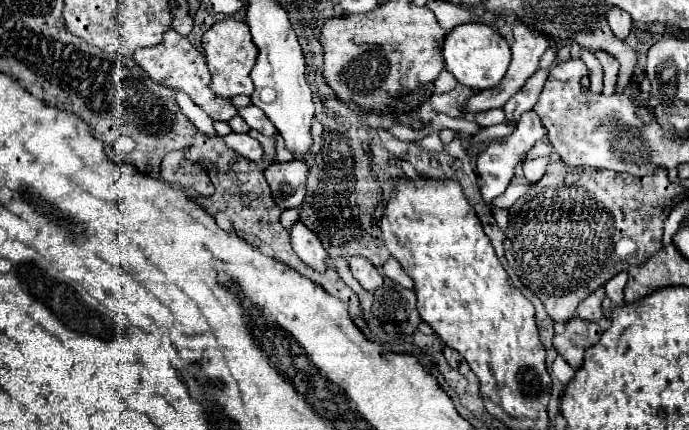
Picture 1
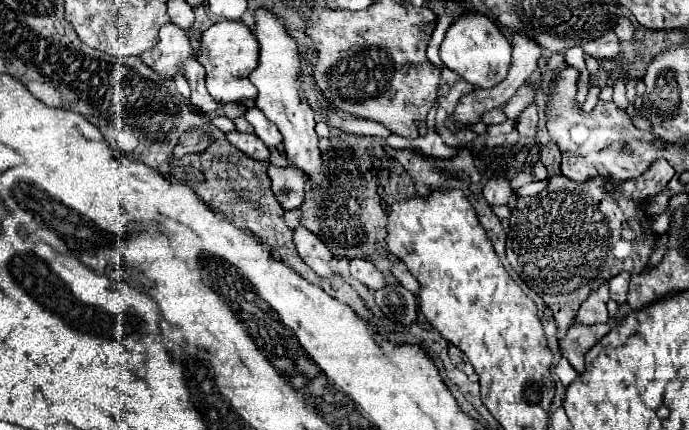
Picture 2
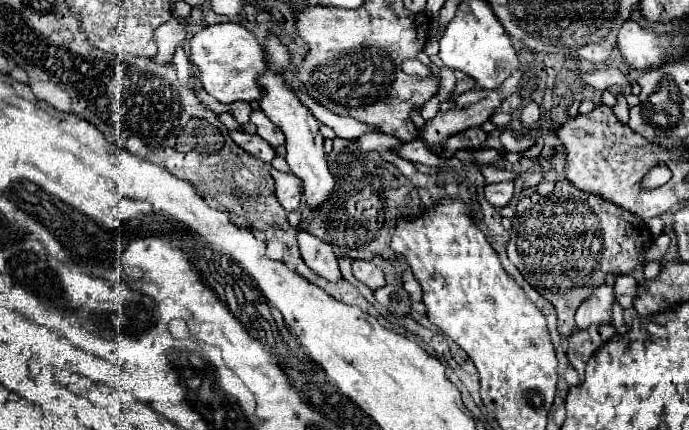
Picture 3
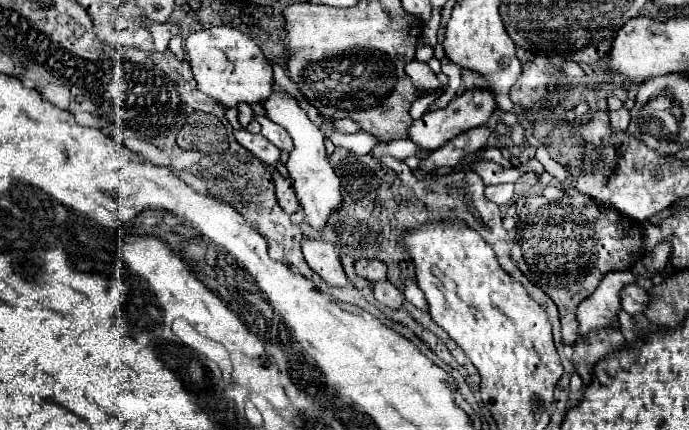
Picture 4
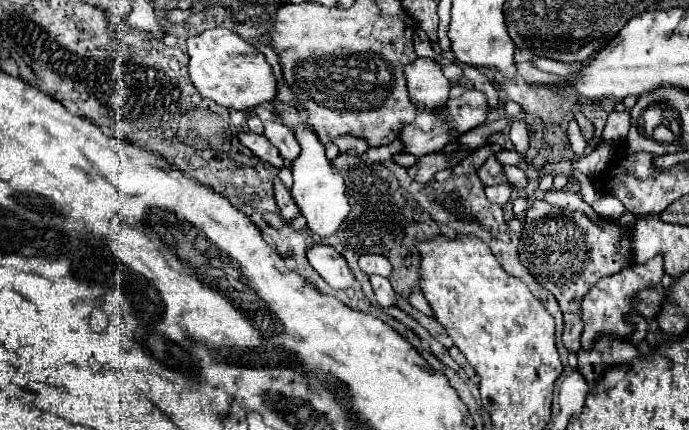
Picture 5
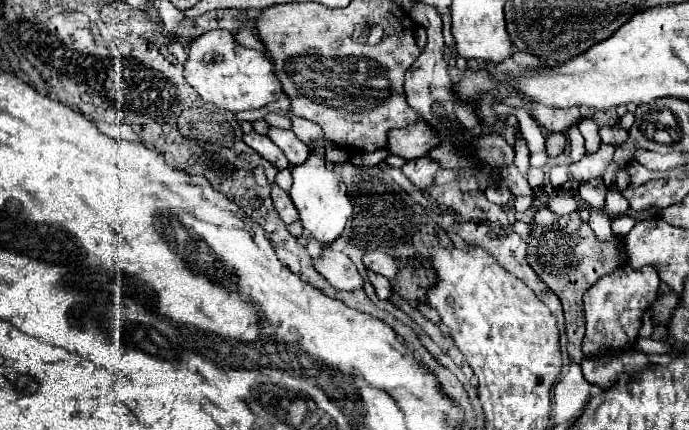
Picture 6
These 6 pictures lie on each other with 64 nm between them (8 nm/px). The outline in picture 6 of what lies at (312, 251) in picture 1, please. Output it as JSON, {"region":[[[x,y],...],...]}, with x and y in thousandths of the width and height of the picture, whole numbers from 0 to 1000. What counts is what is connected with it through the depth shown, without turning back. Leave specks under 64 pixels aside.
{"region":[[[482,577],[467,581],[467,600],[456,609],[459,628],[491,674],[522,674],[528,670],[528,647],[520,637],[511,605]]]}

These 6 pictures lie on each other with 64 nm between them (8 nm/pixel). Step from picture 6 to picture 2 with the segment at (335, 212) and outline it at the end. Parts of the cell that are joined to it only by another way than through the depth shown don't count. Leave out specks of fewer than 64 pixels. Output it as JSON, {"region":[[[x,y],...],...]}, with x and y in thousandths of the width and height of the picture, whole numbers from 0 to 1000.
{"region":[[[374,23],[372,51],[374,60],[369,65],[369,79],[372,79],[372,93],[377,98],[377,153],[363,172],[363,191],[374,205],[372,247],[409,307],[412,344],[421,381],[447,409],[453,442],[462,442],[467,428],[473,428],[473,405],[467,395],[467,353],[462,344],[464,321],[456,302],[459,293],[456,256],[447,247],[433,186],[433,172],[435,172],[433,102],[398,33],[386,23]]]}

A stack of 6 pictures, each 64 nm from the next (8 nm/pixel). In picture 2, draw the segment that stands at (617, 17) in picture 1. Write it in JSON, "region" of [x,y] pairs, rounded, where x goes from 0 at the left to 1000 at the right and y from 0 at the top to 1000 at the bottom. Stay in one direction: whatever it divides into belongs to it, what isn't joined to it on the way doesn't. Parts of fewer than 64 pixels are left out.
{"region":[[[911,42],[897,47],[897,88],[909,93],[909,98],[920,93],[920,60],[917,60],[917,51]]]}

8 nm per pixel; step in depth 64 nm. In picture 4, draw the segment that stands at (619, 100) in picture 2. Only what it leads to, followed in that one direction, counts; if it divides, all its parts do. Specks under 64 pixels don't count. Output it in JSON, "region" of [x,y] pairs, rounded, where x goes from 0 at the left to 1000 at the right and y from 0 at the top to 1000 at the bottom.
{"region":[[[909,251],[885,260],[885,302],[888,307],[906,307],[911,298],[911,288],[914,288],[914,265]]]}

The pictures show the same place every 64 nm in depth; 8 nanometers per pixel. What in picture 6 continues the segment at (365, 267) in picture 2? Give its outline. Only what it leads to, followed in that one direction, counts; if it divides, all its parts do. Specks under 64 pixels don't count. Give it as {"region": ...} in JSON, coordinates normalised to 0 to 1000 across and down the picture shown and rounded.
{"region":[[[531,586],[528,591],[528,619],[540,633],[560,642],[563,651],[575,647],[575,637],[578,637],[575,605],[566,591],[557,591],[557,586]]]}

